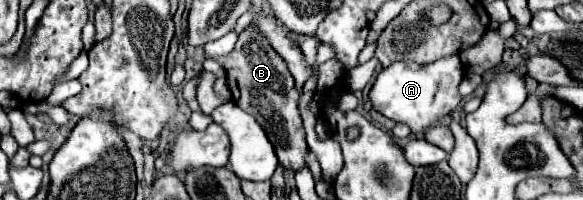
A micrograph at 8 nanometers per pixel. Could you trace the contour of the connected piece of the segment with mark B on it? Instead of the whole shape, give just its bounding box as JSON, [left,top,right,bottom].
[216,25,308,171]

